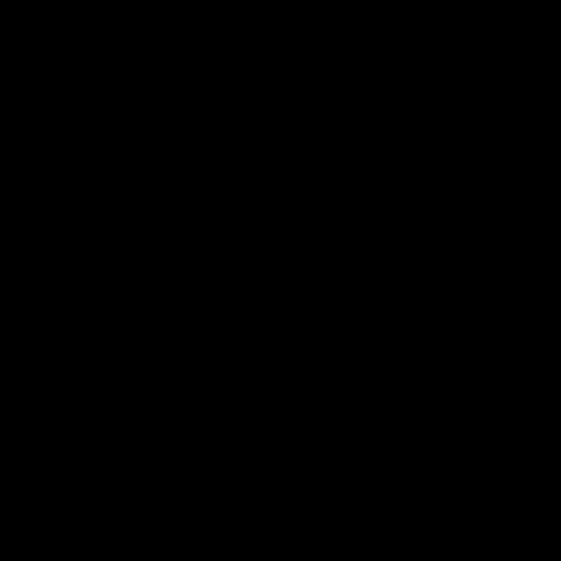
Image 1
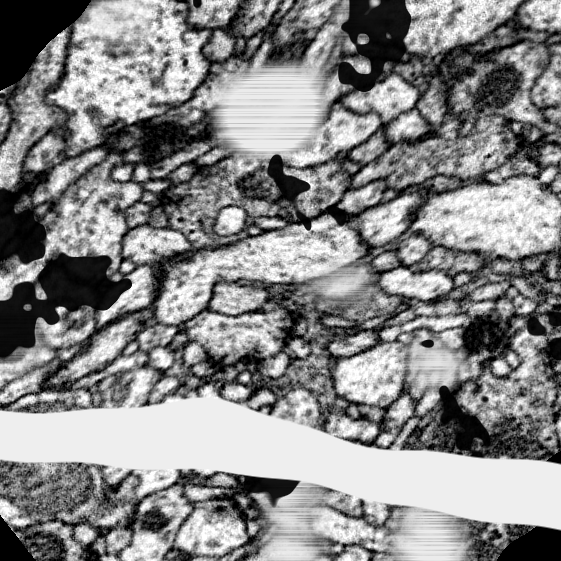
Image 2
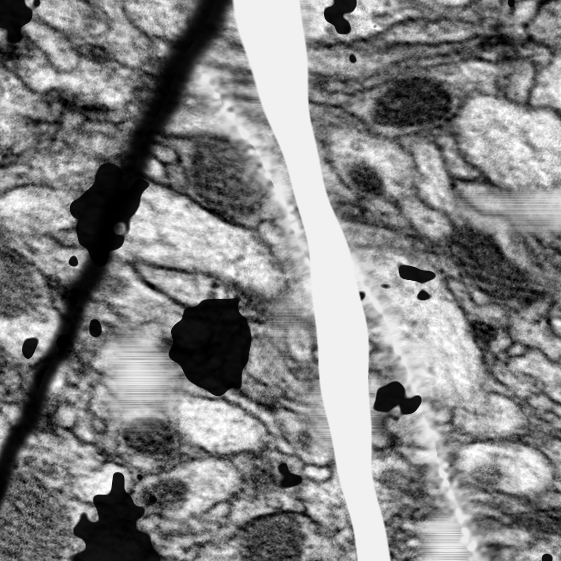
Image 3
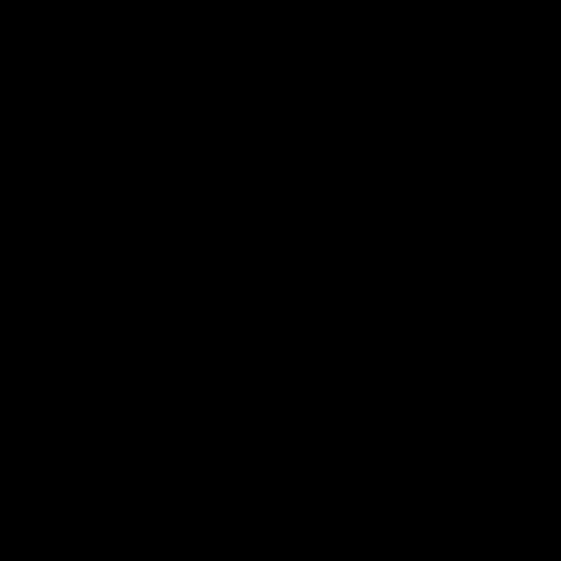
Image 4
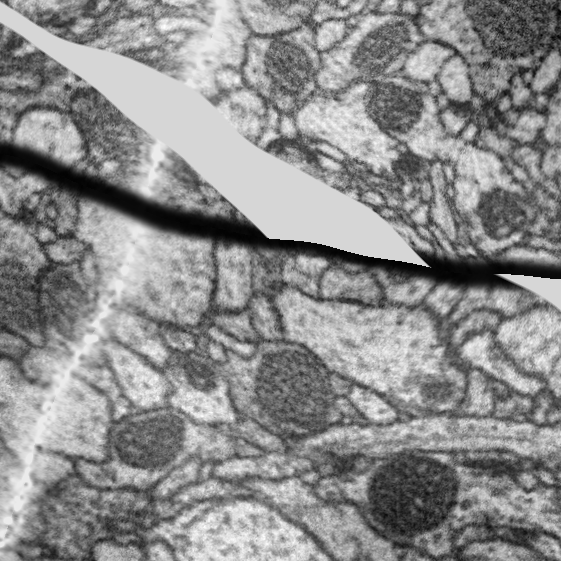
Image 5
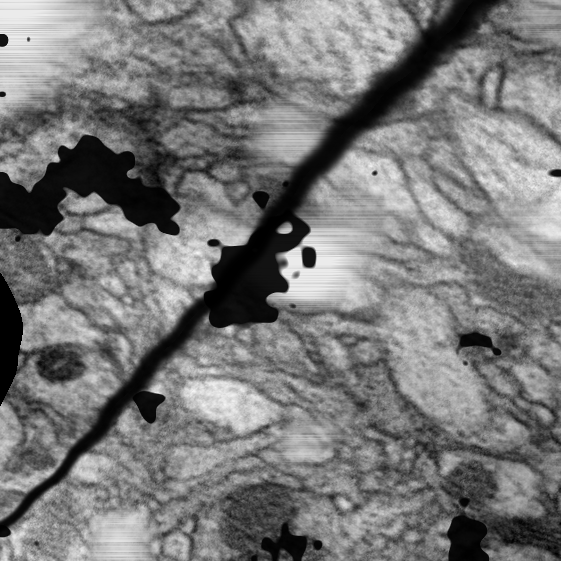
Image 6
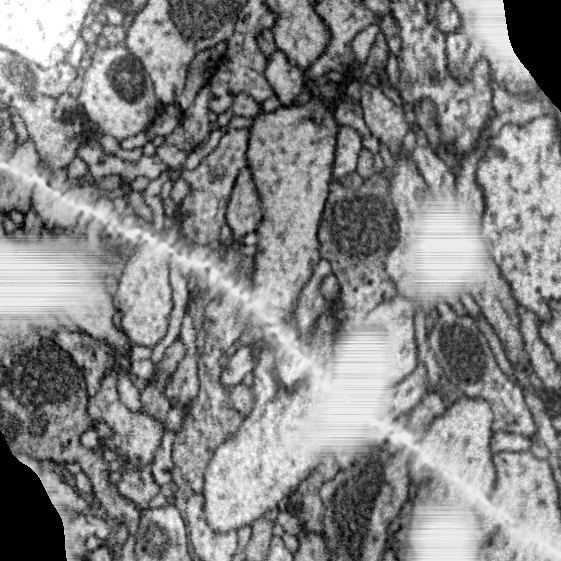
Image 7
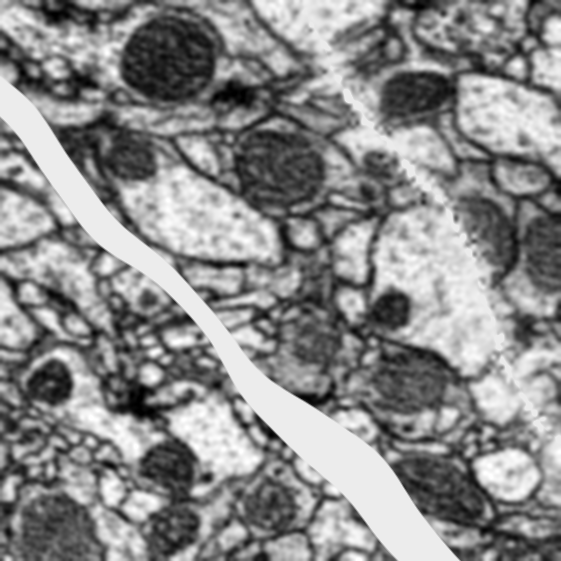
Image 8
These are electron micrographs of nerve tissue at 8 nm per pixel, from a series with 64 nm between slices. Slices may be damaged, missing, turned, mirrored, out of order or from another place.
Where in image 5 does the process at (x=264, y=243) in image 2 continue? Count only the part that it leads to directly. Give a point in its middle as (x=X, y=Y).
(x=396, y=353)

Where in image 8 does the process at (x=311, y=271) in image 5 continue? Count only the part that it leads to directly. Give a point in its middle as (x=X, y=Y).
(x=255, y=299)

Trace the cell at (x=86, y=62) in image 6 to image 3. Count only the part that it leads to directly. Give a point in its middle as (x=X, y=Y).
(x=58, y=49)

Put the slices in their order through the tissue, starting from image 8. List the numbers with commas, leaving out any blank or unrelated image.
8, 5, 3, 7, 6, 2

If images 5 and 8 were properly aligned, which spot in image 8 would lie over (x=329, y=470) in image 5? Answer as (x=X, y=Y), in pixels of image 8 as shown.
(x=247, y=88)

